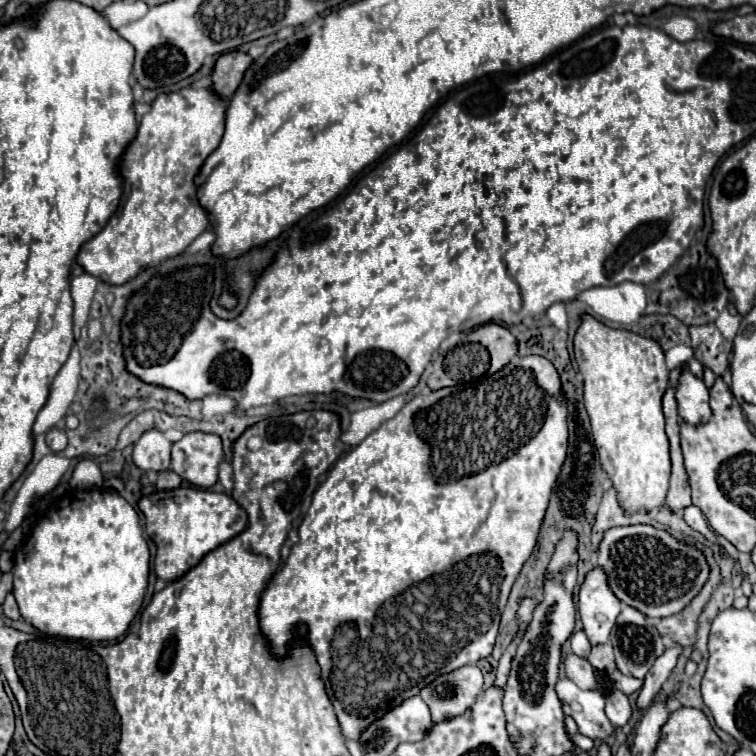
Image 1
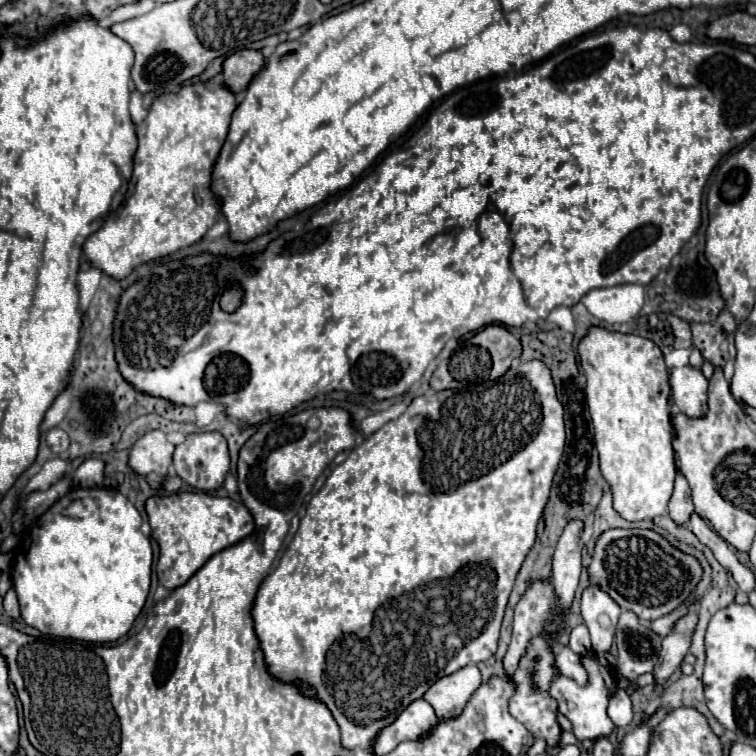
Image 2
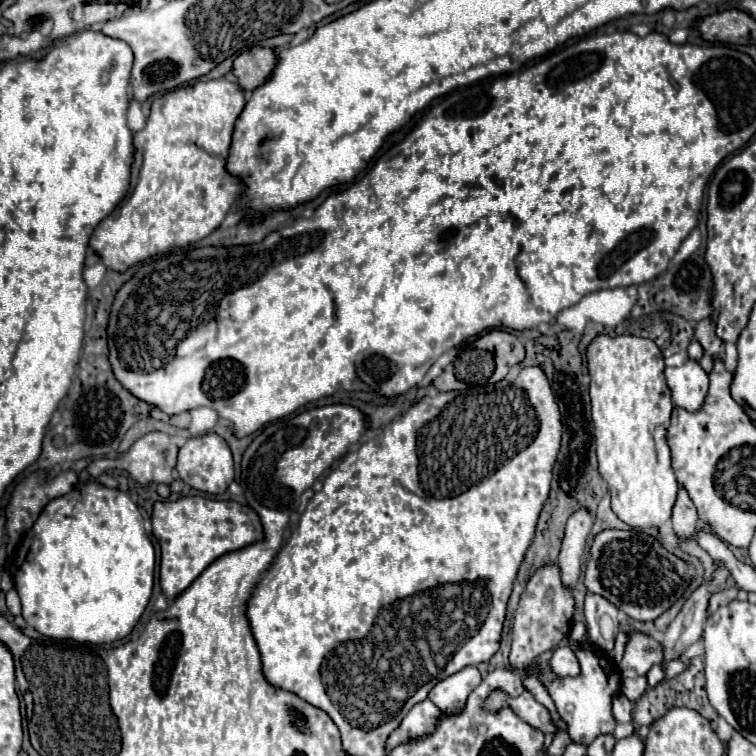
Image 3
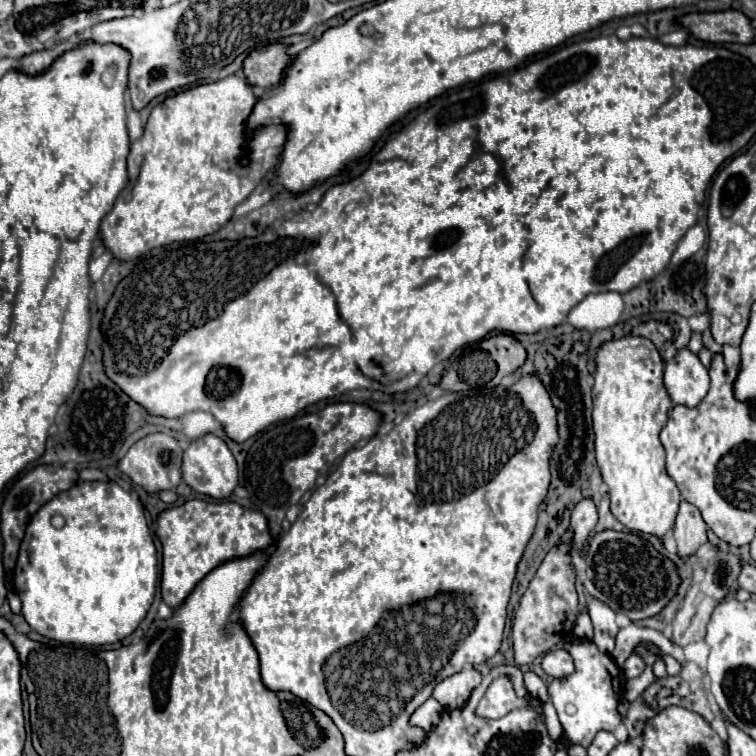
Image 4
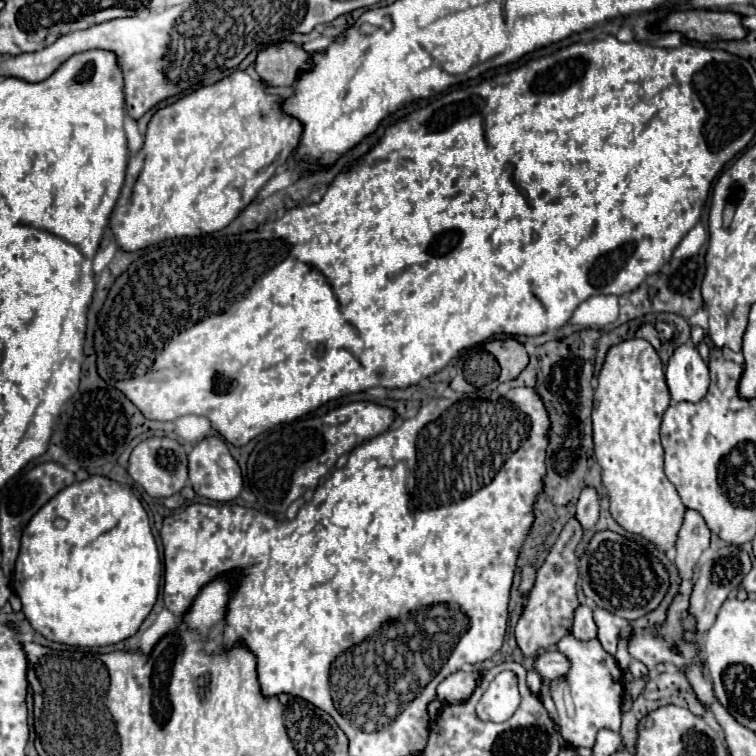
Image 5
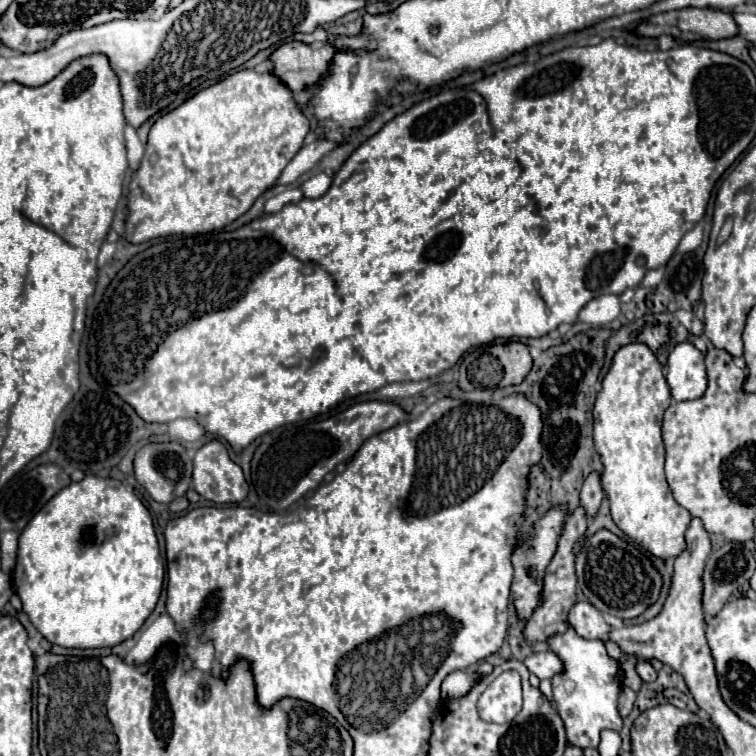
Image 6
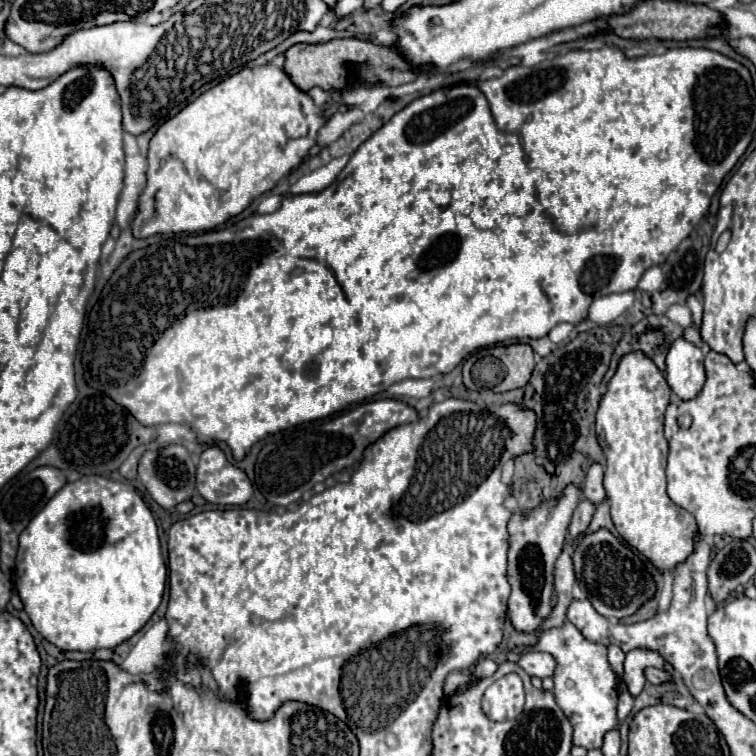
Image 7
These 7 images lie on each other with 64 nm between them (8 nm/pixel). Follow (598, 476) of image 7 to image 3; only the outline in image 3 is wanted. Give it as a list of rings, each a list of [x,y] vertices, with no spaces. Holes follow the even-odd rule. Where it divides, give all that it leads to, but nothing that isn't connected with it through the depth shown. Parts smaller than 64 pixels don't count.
[[[586,508],[574,512],[568,518],[564,540],[560,546],[558,560],[556,560],[556,564],[560,568],[562,584],[568,590],[572,590],[580,578],[580,568],[582,568],[580,558],[582,558],[584,542],[586,542],[586,536],[588,536],[592,524],[594,524],[594,518],[590,516],[590,512]]]

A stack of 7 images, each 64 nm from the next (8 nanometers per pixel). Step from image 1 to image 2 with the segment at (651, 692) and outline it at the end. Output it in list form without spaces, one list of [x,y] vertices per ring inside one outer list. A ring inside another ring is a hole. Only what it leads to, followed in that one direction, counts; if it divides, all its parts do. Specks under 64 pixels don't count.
[[[694,604],[690,608],[690,612],[682,620],[676,622],[674,634],[670,634],[662,640],[660,658],[652,670],[656,684],[664,684],[670,678],[670,674],[682,664],[682,660],[690,648],[690,640],[694,634],[696,620],[698,620],[698,606]]]

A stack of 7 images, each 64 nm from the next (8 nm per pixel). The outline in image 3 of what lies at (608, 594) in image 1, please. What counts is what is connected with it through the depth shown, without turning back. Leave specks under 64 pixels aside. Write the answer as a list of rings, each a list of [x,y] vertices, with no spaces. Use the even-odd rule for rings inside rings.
[[[592,592],[584,598],[584,616],[588,622],[588,634],[590,644],[598,650],[608,654],[614,646],[614,638],[620,632],[618,630],[618,608],[604,600],[602,596],[596,596]]]

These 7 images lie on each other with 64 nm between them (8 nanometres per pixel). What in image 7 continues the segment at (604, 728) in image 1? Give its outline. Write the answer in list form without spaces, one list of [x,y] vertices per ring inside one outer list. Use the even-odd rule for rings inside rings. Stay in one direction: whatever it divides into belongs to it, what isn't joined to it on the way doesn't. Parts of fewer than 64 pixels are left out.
[[[564,622],[564,626],[560,628],[542,632],[534,648],[516,648],[516,652],[528,652],[528,650],[548,652],[558,662],[554,672],[554,696],[556,696],[556,704],[562,708],[562,712],[568,716],[572,724],[574,730],[572,742],[576,746],[584,746],[586,750],[600,748],[604,734],[608,730],[620,728],[616,716],[618,676],[614,674],[606,658],[606,646],[586,640],[574,624]]]

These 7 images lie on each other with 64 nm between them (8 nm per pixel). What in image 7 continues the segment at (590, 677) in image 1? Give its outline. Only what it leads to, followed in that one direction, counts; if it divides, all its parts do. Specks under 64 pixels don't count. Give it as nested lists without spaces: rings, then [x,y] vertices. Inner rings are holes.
[[[528,652],[520,658],[518,662],[530,676],[538,676],[538,678],[548,678],[554,674],[556,670],[556,660],[552,654],[546,652]]]

